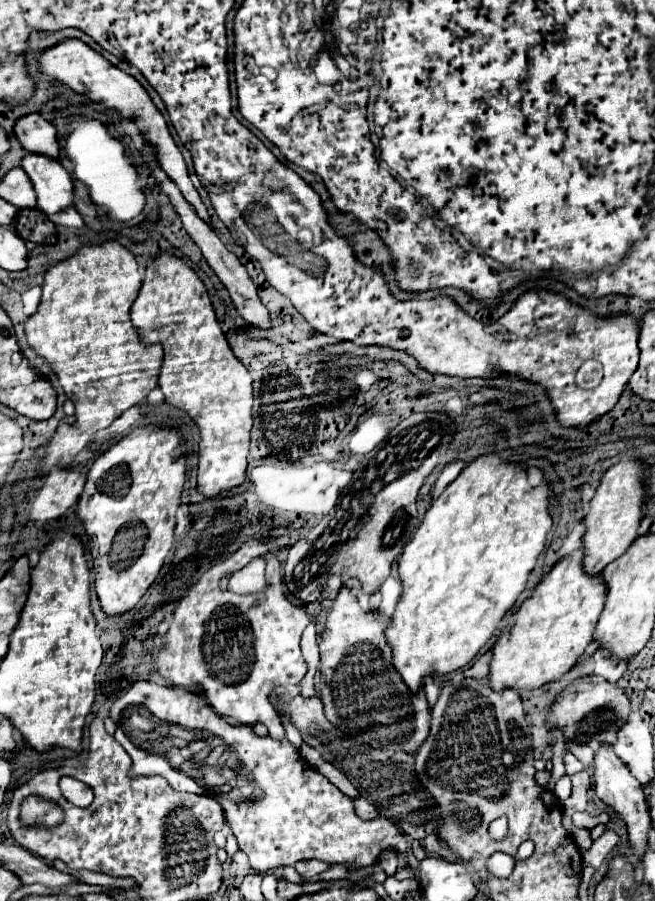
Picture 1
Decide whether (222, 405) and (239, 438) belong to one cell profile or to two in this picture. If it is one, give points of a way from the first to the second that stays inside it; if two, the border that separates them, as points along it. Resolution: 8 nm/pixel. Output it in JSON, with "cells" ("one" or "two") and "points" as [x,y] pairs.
{"cells":"one","points":[[235,420]]}

